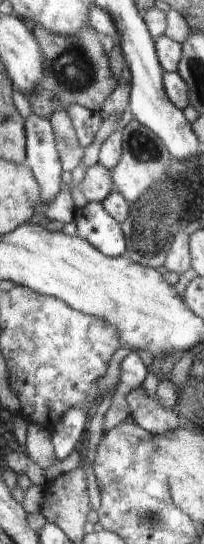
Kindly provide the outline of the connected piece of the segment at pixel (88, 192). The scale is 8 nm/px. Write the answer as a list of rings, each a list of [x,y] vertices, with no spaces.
[[[95,162],[87,168],[79,188],[88,202],[102,203],[114,190],[113,172],[102,164]]]

